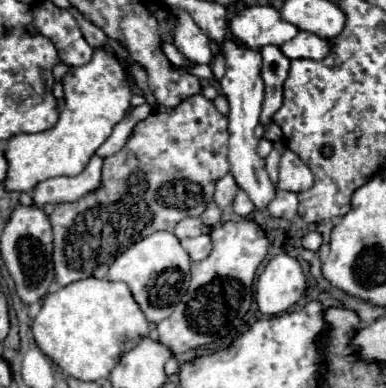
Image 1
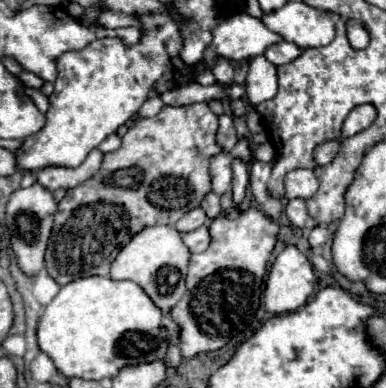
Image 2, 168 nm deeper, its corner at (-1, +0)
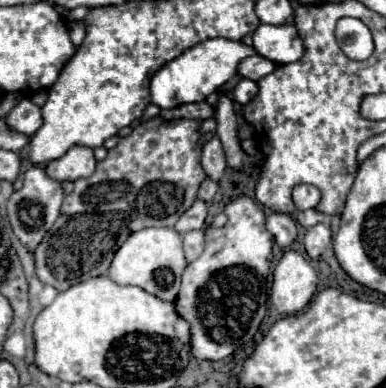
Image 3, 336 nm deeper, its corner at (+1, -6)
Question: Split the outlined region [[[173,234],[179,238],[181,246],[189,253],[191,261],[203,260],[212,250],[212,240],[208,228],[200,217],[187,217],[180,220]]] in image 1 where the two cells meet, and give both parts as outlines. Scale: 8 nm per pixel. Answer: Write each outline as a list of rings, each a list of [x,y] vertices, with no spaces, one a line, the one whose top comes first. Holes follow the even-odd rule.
[[[187,217],[184,220],[180,220],[173,234],[179,238],[179,241],[185,238],[191,238],[194,236],[200,236],[208,231],[206,225],[203,224],[200,217]]]
[[[208,231],[200,236],[185,238],[180,243],[183,249],[189,253],[191,261],[207,258],[212,250],[212,240]]]

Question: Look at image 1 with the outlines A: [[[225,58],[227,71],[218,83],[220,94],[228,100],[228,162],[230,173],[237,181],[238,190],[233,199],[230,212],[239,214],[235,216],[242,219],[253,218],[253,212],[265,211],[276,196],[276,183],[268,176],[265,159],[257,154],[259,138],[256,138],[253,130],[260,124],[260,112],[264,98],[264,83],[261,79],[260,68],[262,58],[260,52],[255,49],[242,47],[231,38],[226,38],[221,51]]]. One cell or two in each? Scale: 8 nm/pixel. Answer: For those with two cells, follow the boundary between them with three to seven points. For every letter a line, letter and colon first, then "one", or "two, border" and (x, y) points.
A: two, border (238, 188), (240, 187), (246, 193), (257, 211)

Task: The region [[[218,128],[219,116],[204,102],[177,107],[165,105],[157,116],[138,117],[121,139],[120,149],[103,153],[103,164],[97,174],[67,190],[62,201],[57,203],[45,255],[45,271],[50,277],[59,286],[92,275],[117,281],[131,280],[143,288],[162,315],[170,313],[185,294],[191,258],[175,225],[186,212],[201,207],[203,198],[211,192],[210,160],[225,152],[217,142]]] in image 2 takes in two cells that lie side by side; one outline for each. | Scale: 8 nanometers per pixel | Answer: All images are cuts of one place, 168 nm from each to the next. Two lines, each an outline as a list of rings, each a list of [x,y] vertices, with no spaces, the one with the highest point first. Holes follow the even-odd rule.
[[[204,102],[177,107],[165,105],[157,116],[138,117],[121,139],[120,149],[103,153],[103,164],[97,174],[80,186],[67,190],[62,201],[57,203],[45,255],[45,271],[50,277],[59,286],[79,277],[109,277],[112,262],[138,232],[151,226],[175,227],[186,212],[201,207],[203,198],[211,192],[210,160],[225,152],[217,142],[218,128],[219,116]]]
[[[151,226],[138,232],[132,240],[120,250],[111,264],[109,278],[112,280],[131,280],[143,288],[162,315],[172,311],[172,307],[185,294],[185,279],[191,258],[190,250],[184,244],[181,232],[172,226]]]

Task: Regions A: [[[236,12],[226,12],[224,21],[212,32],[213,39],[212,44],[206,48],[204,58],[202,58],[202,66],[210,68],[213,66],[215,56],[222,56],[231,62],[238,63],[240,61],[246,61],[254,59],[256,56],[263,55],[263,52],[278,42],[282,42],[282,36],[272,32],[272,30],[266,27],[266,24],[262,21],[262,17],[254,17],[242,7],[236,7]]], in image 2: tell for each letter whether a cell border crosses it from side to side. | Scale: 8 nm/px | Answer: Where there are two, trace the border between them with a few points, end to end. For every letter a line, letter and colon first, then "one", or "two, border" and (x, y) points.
A: one

